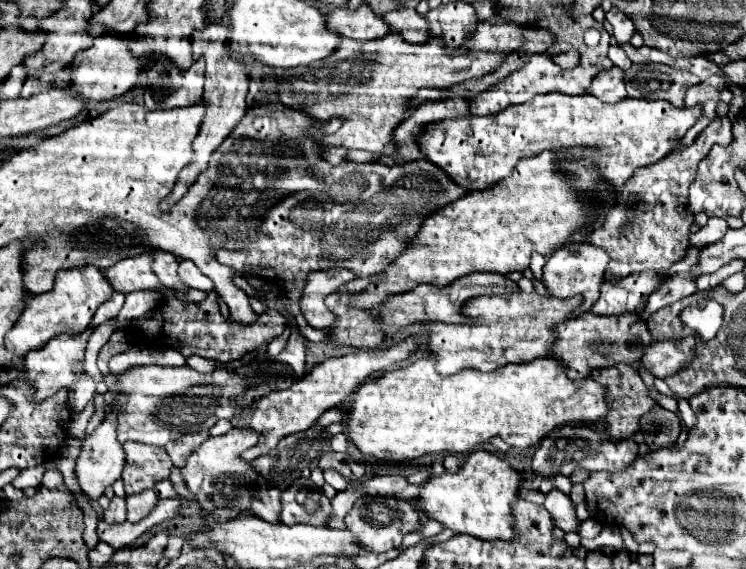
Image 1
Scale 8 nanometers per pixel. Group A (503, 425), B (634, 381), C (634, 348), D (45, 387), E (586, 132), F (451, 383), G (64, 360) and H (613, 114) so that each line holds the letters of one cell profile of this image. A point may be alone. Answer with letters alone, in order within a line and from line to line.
A F
B
C
D G
E H

